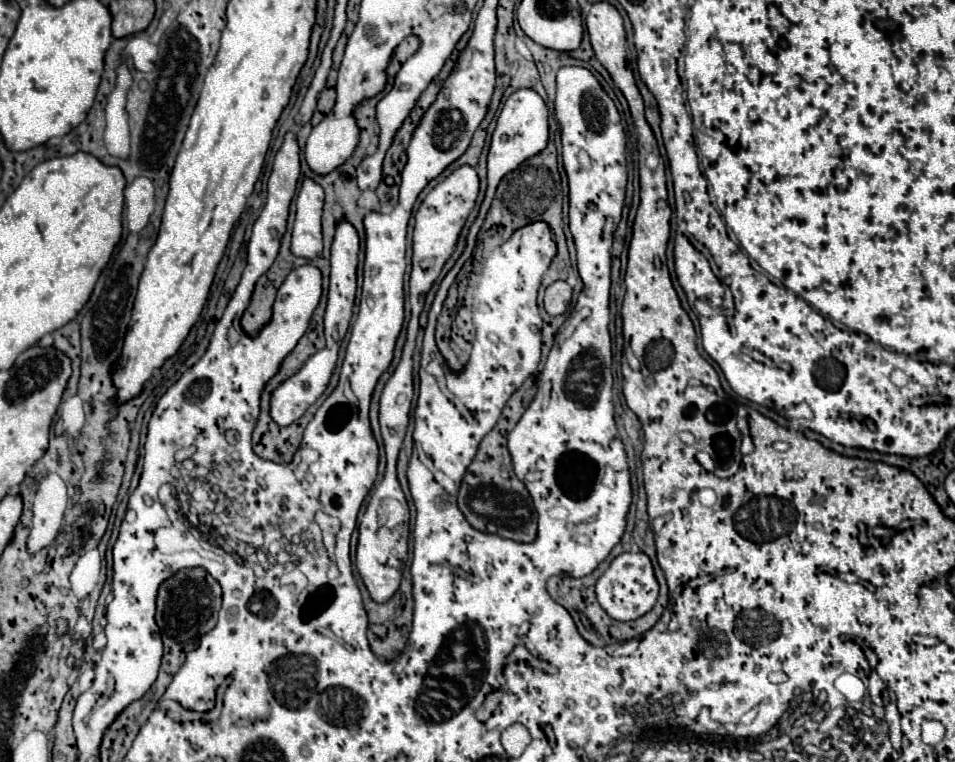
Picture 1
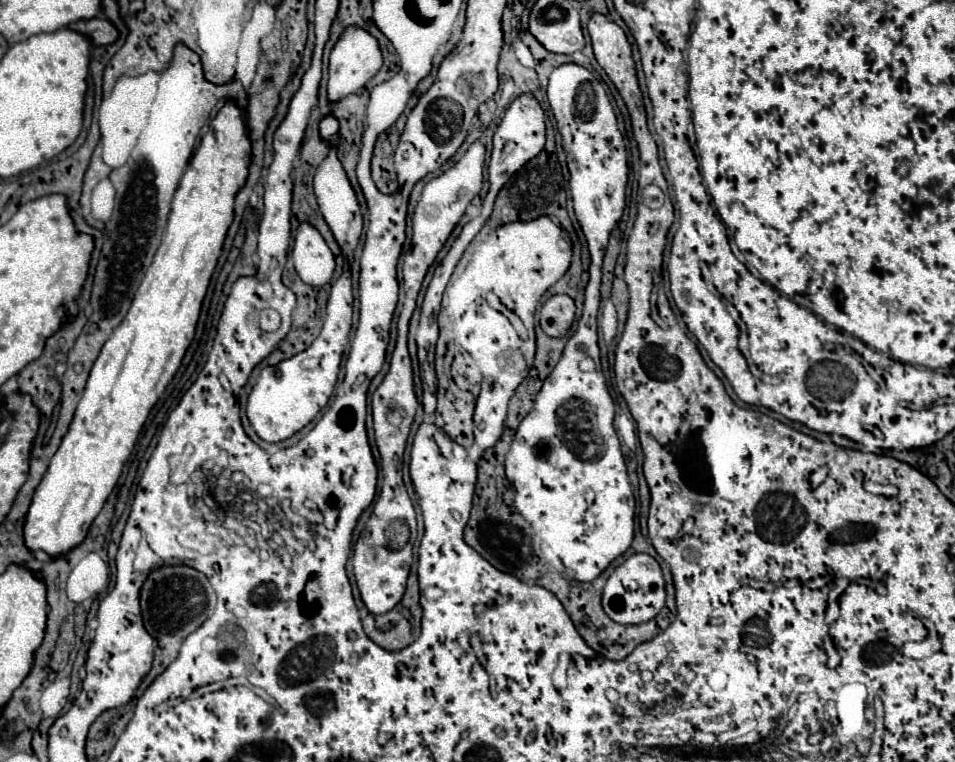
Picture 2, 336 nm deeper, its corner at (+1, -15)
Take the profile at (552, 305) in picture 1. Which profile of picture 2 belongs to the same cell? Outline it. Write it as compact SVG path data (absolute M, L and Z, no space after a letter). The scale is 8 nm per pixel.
M553 295L547 299L539 313L541 329L549 337L563 337L571 329L575 319L575 303L569 295Z

